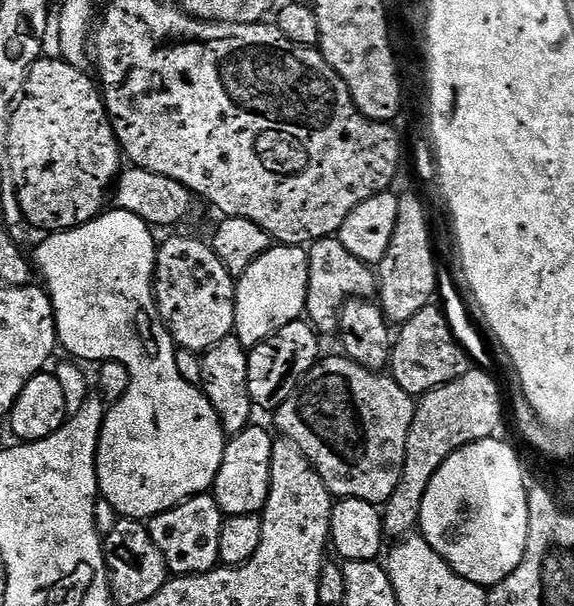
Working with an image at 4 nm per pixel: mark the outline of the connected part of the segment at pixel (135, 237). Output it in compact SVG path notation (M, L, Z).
M118 209L104 210L102 215L95 219L90 219L88 223L82 223L80 227L70 227L64 231L52 231L44 234L44 239L35 247L33 251L33 263L37 268L37 275L44 279L47 295L51 298L53 313L55 314L55 334L60 348L72 351L74 358L79 361L91 359L94 355L104 355L104 360L112 363L120 363L129 373L131 384L127 392L123 394L116 403L110 404L109 410L103 417L103 428L99 438L99 452L95 458L95 468L97 469L97 481L99 482L99 494L102 502L107 502L116 512L116 516L125 519L137 519L140 521L150 521L155 515L160 515L163 511L173 509L179 503L184 503L186 499L192 499L195 495L202 495L210 492L215 485L215 478L221 469L223 460L223 448L225 446L225 436L223 426L213 409L213 405L208 401L206 395L196 384L185 381L181 373L177 373L177 361L175 352L177 350L174 339L163 325L163 319L159 315L159 308L155 306L155 289L153 280L155 278L155 256L157 254L157 239L154 239L153 229L141 217L133 213L125 213Z

